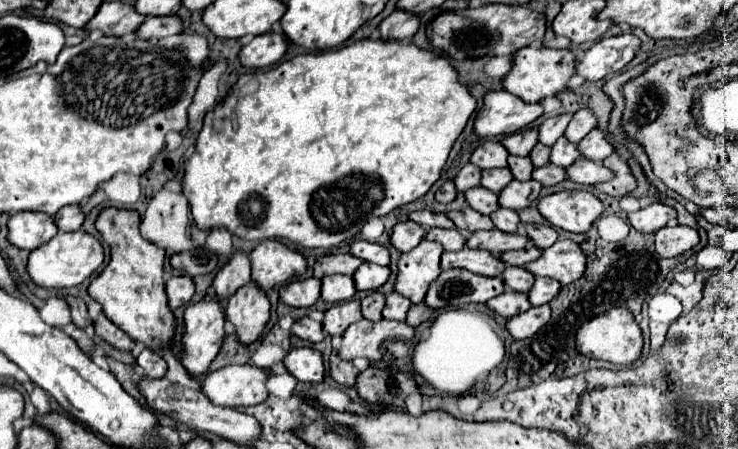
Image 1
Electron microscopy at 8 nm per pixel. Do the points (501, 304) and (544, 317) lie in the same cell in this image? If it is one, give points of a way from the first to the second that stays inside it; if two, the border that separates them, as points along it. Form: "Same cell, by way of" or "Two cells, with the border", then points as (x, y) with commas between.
Two cells, with the border (508, 319), (511, 319), (512, 317), (515, 317), (516, 315), (519, 315), (520, 313), (527, 311), (528, 309), (531, 309), (531, 306)

